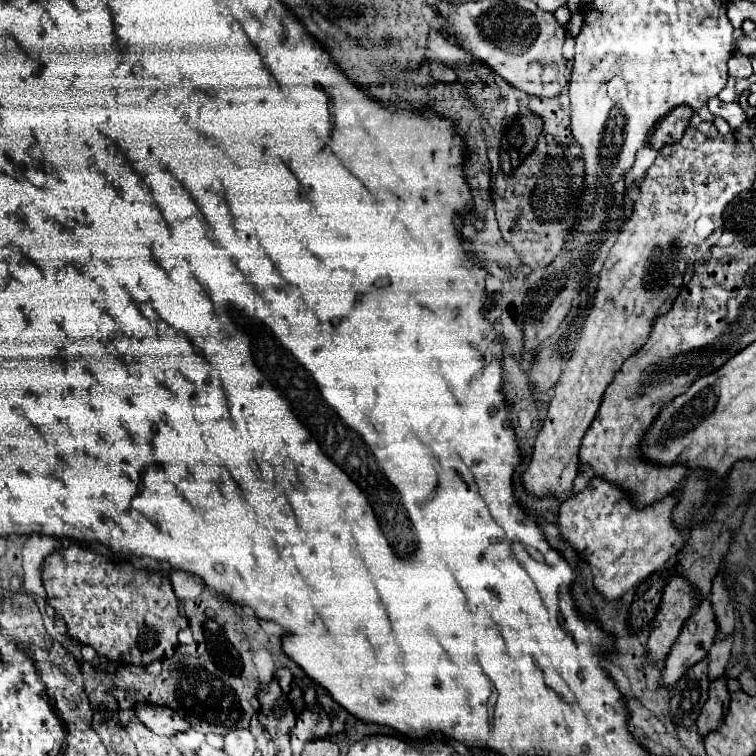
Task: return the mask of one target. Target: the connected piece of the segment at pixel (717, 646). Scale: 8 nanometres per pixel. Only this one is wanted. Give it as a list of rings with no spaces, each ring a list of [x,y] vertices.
[[[728,635],[720,641],[714,641],[708,657],[710,657],[710,665],[708,665],[708,675],[710,679],[716,679],[724,673],[726,663],[730,661],[730,651],[732,651],[732,643],[734,643],[734,635]]]

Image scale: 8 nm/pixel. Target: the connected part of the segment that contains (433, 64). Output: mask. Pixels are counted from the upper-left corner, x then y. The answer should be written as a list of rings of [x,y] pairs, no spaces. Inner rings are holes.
[[[430,61],[430,75],[432,75],[436,81],[444,81],[444,83],[458,79],[458,73],[456,73],[454,67],[442,65],[442,63],[438,63],[438,61]]]

